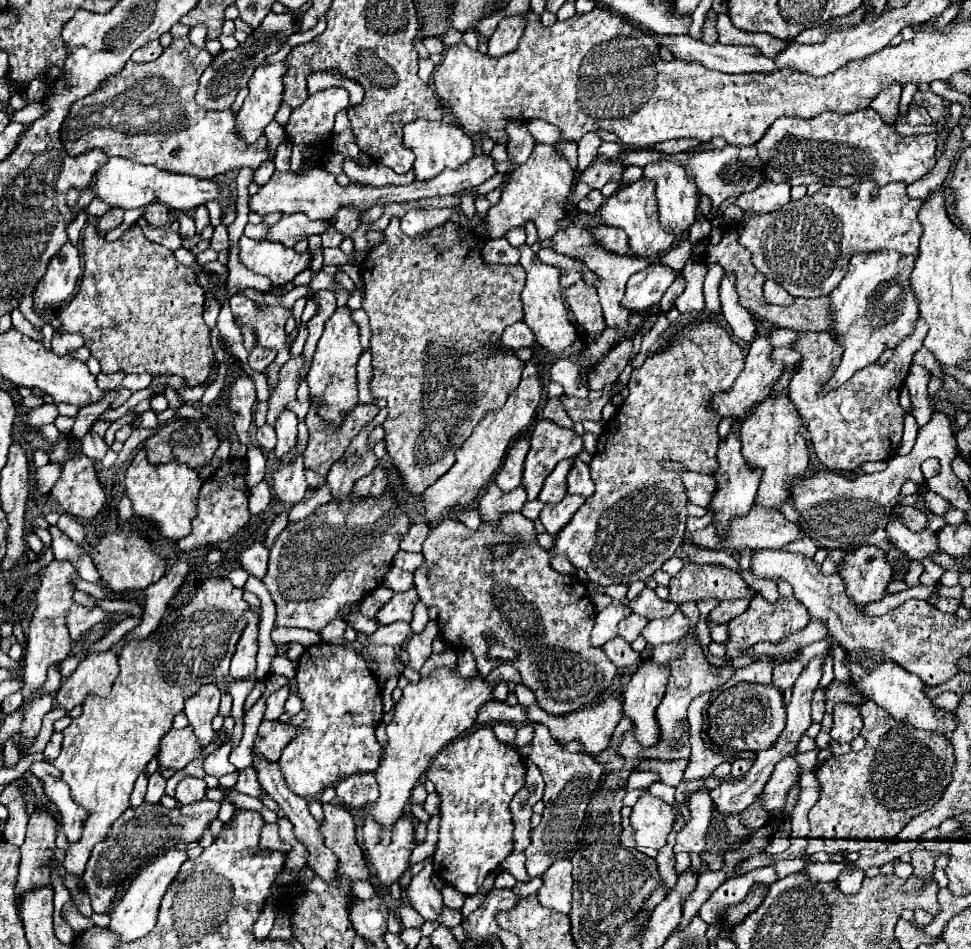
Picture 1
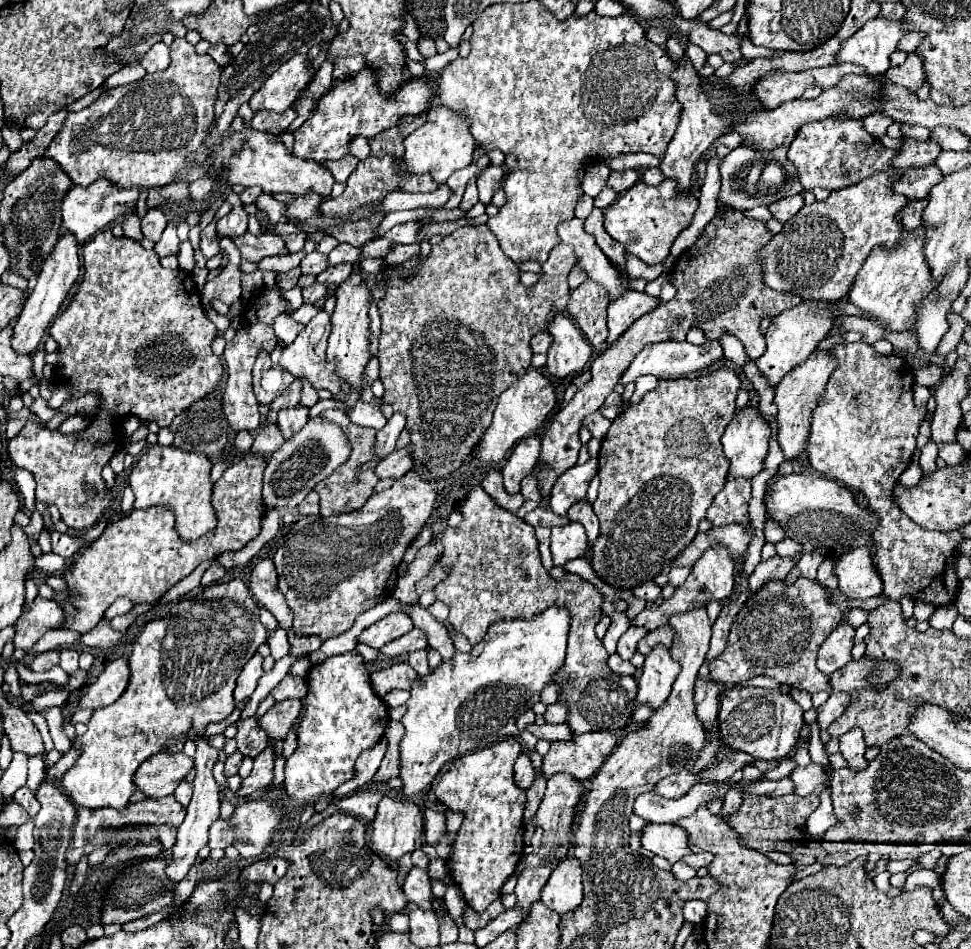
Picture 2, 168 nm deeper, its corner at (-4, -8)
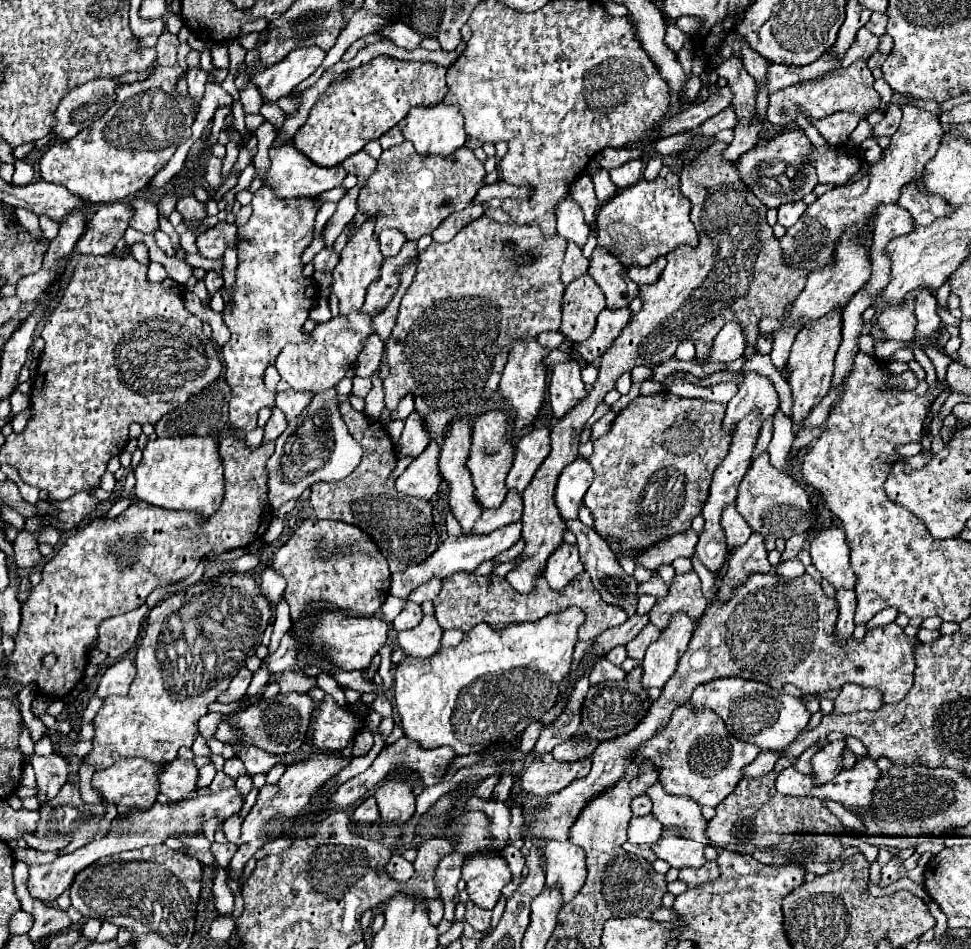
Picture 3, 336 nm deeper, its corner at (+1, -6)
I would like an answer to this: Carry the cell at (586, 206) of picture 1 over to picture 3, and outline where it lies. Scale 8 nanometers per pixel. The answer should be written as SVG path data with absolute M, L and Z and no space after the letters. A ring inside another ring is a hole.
M595 249L587 273L601 287L607 309L627 307L639 295L639 287L627 277L627 269L623 269L623 265L619 265L605 249Z

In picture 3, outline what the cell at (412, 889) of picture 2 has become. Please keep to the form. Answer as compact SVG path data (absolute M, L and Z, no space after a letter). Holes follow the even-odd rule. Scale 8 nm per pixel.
M393 855L391 859L389 859L389 863L385 865L385 873L387 873L387 877L389 879L393 879L393 881L399 881L399 883L405 883L407 879L411 879L413 877L413 863L409 863L407 859L403 859L401 855Z

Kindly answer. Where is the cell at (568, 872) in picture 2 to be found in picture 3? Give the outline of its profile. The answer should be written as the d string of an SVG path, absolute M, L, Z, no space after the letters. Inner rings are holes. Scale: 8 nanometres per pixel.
M549 841L543 847L543 857L547 885L559 883L563 889L563 901L571 901L575 893L579 893L579 889L583 887L587 875L583 849L579 845L573 845L571 841Z

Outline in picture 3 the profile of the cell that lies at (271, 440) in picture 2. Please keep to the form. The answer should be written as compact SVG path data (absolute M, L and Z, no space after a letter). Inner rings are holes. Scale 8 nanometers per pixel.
M275 407L273 413L271 413L271 419L265 425L265 439L263 441L275 441L285 431L285 427L287 427L285 413Z

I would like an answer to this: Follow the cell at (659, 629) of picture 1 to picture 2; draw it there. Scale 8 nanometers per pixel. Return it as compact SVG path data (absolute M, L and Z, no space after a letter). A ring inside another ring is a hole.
M664 625L664 627L658 627L656 631L650 631L640 643L638 643L638 651L642 655L648 655L656 645L664 645L664 647L672 647L674 643L674 635L676 631L670 627L670 625Z

